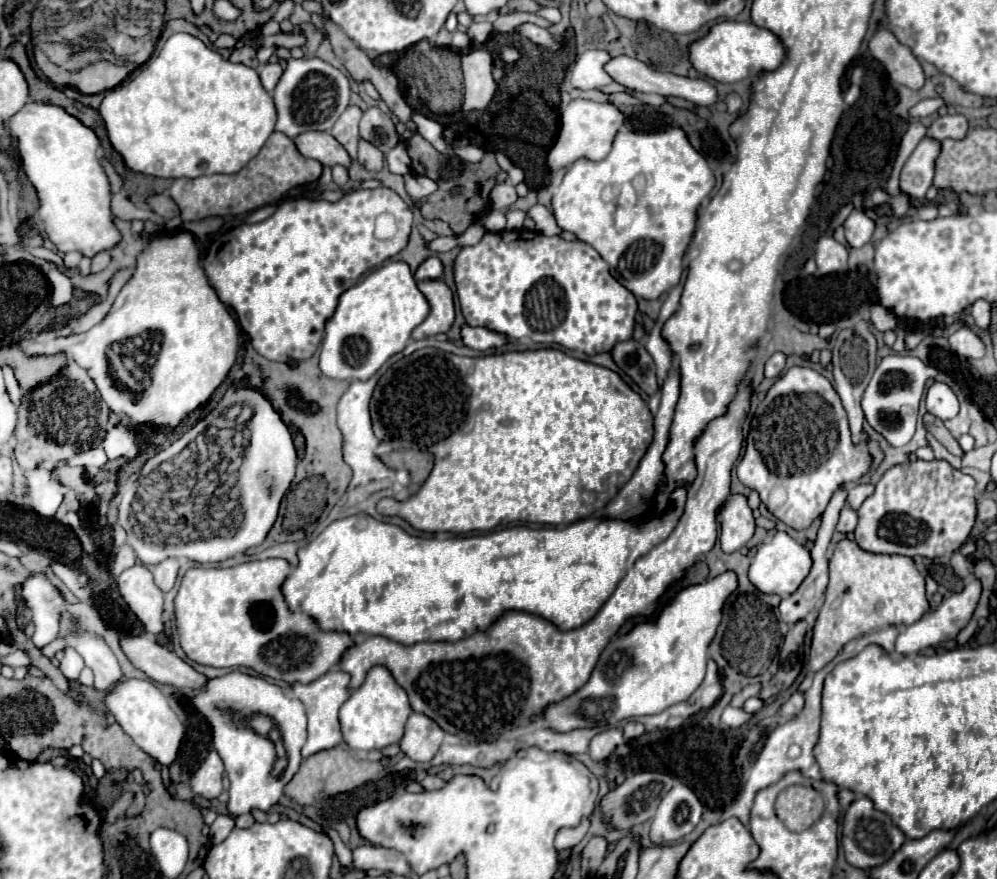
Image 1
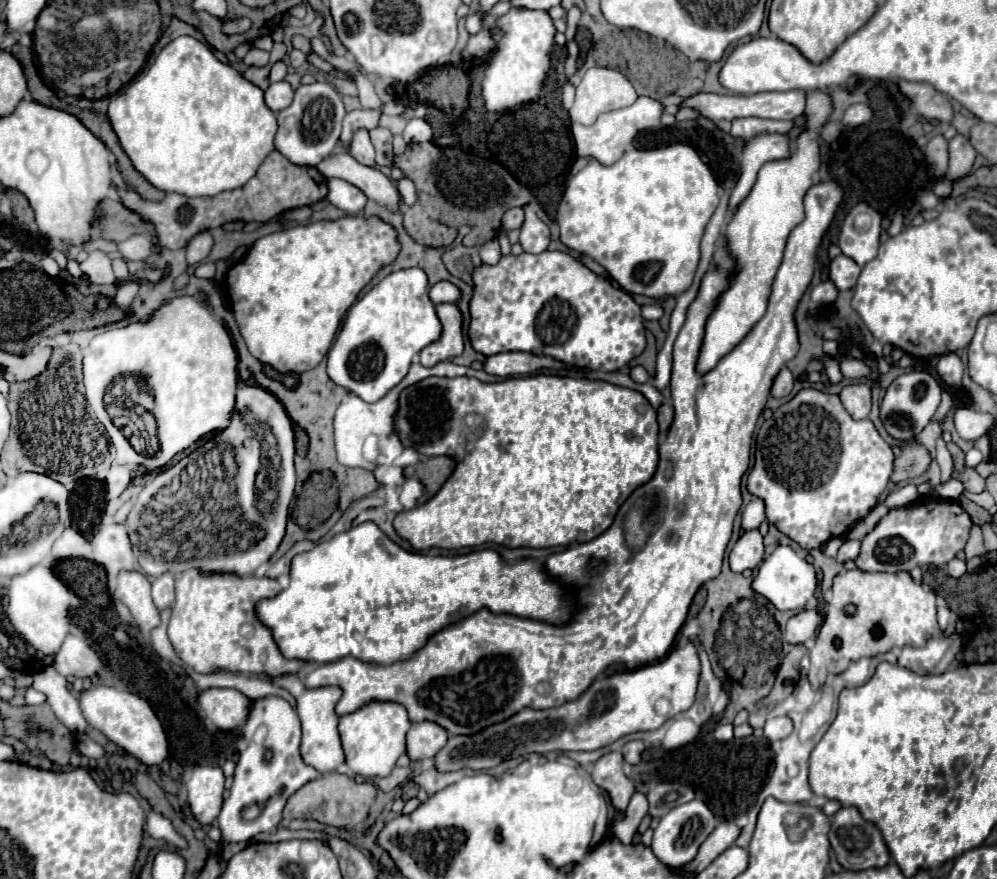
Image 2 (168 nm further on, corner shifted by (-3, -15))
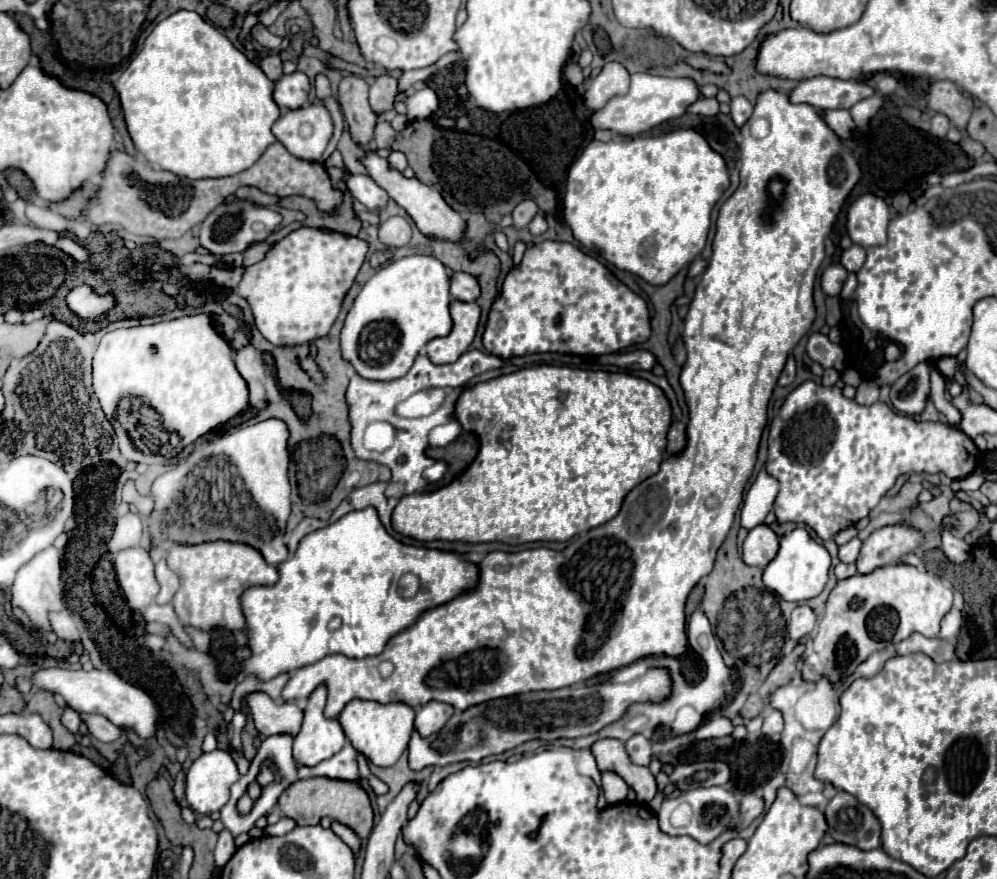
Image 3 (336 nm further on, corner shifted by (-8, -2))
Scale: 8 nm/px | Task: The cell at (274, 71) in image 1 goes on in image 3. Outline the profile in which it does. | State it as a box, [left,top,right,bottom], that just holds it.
[273,71,309,109]

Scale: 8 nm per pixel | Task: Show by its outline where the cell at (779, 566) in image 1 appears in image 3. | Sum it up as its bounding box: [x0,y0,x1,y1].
[763,527,831,603]

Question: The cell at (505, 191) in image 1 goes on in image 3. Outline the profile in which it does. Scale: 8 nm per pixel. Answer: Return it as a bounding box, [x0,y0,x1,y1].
[513,201,539,229]

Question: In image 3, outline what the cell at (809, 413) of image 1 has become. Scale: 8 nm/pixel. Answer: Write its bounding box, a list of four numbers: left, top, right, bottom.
[767,381,979,539]

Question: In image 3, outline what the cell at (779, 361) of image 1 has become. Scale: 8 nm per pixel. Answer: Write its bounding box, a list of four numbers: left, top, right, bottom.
[779,355,795,385]

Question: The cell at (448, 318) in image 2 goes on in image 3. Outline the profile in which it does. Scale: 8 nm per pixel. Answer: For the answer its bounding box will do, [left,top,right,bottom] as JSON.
[425,303,481,365]

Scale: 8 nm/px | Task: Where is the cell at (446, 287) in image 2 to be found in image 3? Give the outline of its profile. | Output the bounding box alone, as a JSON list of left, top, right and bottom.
[451,273,481,301]

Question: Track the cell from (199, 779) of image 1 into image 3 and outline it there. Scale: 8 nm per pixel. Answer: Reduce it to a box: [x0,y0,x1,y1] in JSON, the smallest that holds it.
[185,751,239,815]

